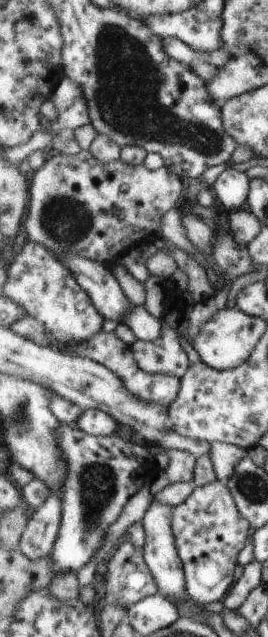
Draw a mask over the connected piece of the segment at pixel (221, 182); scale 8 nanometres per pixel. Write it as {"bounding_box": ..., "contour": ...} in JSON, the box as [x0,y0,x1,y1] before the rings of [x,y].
{"bounding_box":[214,169,252,211],"contour":[[[227,169],[214,185],[216,195],[230,211],[248,207],[252,178],[235,169]]]}

